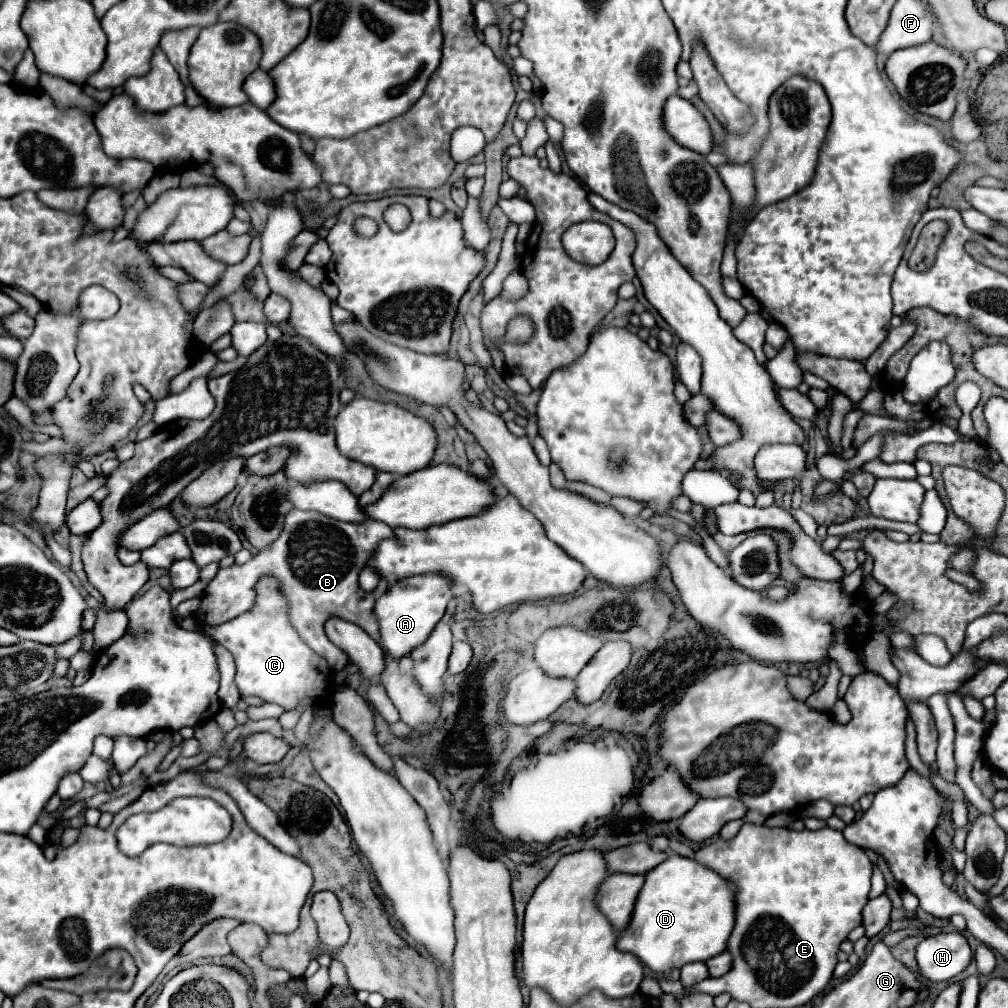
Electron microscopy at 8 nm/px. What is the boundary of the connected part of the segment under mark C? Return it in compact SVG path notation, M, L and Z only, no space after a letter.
M262 578L258 582L258 600L254 606L254 612L246 612L242 616L238 616L236 620L230 620L218 628L204 628L206 632L210 632L210 636L214 636L214 640L218 644L222 644L224 648L228 648L236 660L236 686L240 690L242 696L258 696L266 702L274 702L280 704L284 710L292 710L296 708L300 698L308 700L306 710L302 712L302 718L298 720L298 724L294 726L296 736L302 742L308 742L308 726L312 720L312 706L318 702L328 702L328 694L330 694L330 686L328 686L328 678L330 678L330 670L326 660L322 660L322 656L314 656L314 652L310 652L310 648L306 648L306 644L302 644L302 640L298 640L298 634L294 632L294 628L290 628L290 620L286 616L286 600L282 600L282 594L278 592L278 584L274 578Z

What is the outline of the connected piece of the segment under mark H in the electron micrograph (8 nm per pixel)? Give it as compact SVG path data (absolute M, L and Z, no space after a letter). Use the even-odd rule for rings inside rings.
M940 932L924 938L916 948L920 972L932 980L942 982L960 974L972 958L972 950L960 932Z

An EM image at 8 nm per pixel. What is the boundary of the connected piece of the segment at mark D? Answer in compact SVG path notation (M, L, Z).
M670 854L668 860L646 872L646 882L636 898L634 912L630 916L628 926L618 934L616 948L622 952L634 954L642 966L646 966L654 974L672 972L690 962L706 962L726 950L726 940L734 926L734 886L722 880L710 868L696 864L690 858L682 858L678 854Z

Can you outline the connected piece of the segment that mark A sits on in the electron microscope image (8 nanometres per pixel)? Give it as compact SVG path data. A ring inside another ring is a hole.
M438 574L410 576L392 584L386 594L382 594L374 604L374 616L378 620L380 646L384 648L384 654L388 658L400 660L402 656L408 656L414 648L418 648L444 616L450 598L450 584L444 576Z

